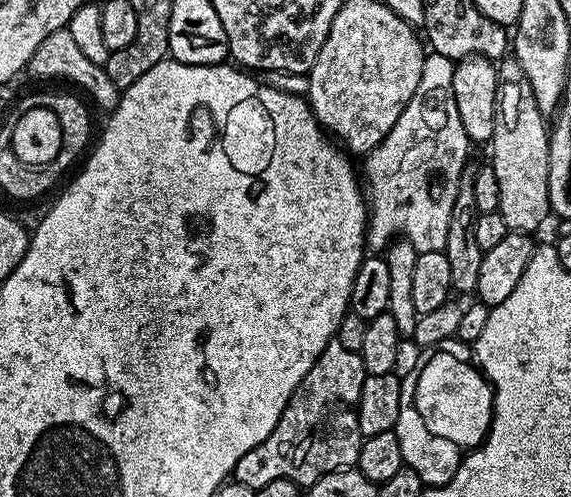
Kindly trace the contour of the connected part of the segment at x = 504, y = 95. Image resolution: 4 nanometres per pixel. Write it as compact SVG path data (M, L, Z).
M505 60L497 66L497 117L495 118L495 128L491 139L491 147L493 146L493 159L491 165L495 176L499 179L499 204L497 205L496 213L503 216L503 224L507 224L507 228L514 234L536 235L536 230L545 222L545 217L550 217L551 211L549 208L549 181L551 180L551 156L549 155L549 132L551 129L550 123L547 121L547 116L539 108L539 104L535 100L535 92L531 88L531 80L527 80L527 72L523 72L523 68L515 60Z

